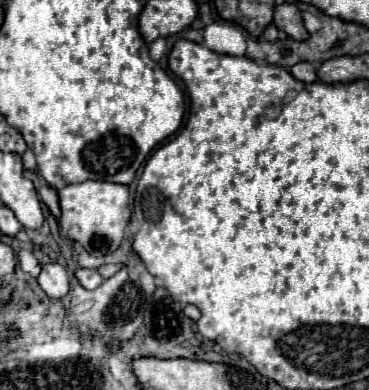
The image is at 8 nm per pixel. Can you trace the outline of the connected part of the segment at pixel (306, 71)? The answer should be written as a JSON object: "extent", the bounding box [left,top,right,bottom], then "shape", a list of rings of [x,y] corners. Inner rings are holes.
{"extent":[290,61,316,83],"shape":[[[302,61],[302,63],[292,65],[292,67],[290,67],[290,73],[292,73],[296,79],[306,81],[306,83],[310,83],[310,81],[316,79],[316,69],[314,69],[314,65],[308,63],[308,61]]]}

